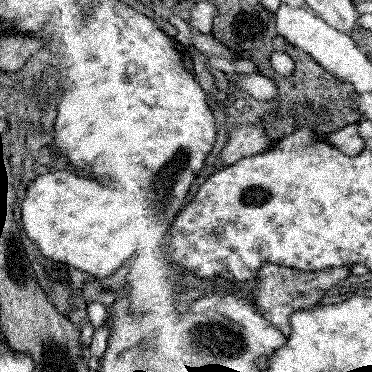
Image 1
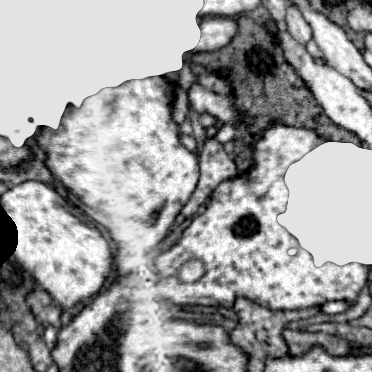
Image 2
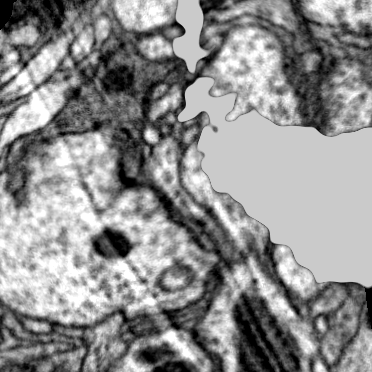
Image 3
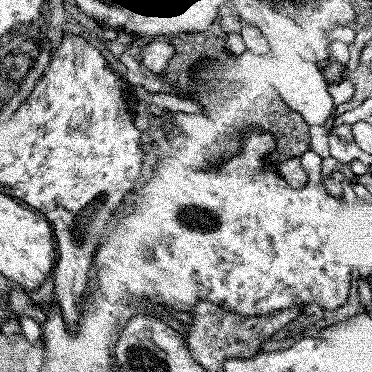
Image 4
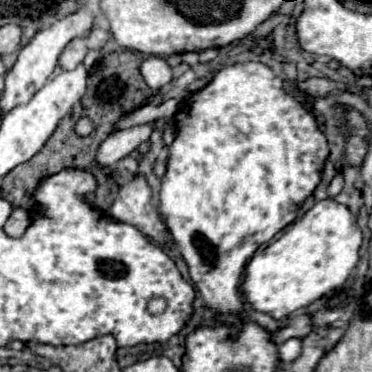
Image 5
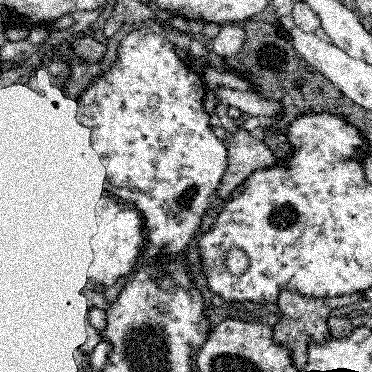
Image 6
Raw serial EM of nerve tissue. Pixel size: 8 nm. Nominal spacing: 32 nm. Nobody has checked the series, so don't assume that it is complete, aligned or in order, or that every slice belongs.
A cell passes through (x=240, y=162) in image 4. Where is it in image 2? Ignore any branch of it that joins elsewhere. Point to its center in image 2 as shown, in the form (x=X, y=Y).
(x=266, y=233)

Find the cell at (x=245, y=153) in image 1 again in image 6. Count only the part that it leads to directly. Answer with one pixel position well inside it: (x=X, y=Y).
(x=248, y=155)

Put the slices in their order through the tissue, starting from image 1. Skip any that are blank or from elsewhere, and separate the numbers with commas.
1, 4, 5, 6, 2, 3

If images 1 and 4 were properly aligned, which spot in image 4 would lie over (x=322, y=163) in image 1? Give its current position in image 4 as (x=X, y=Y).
(x=269, y=194)

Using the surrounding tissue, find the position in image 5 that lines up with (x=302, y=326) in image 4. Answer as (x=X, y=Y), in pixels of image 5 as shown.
(x=27, y=361)

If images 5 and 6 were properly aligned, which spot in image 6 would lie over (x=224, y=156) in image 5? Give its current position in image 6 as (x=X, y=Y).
(x=170, y=131)

